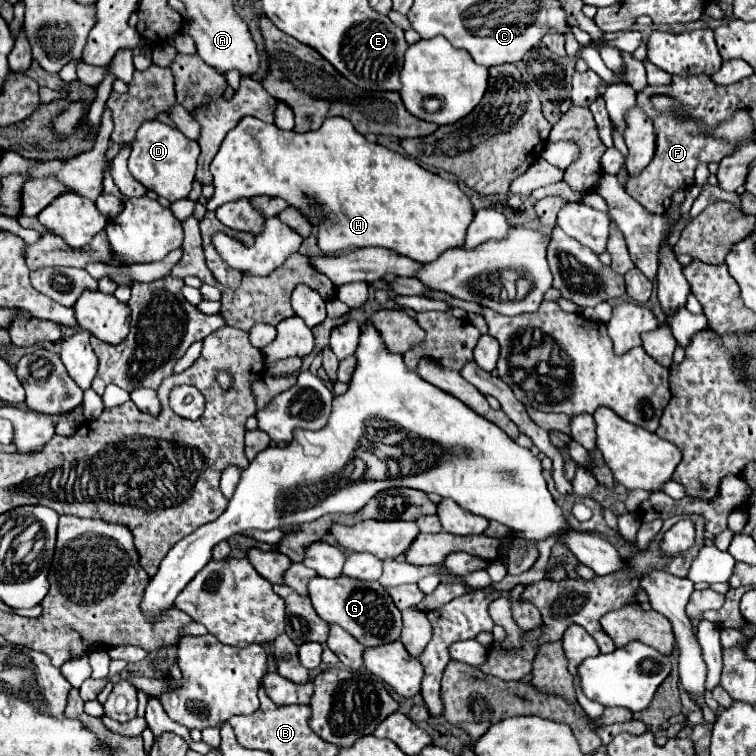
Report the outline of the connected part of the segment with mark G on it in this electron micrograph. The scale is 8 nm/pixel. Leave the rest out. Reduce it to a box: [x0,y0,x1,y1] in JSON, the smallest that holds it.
[308,574,402,646]

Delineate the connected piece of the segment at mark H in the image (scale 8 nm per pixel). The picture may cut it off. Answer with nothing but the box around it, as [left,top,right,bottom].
[206,116,474,262]

